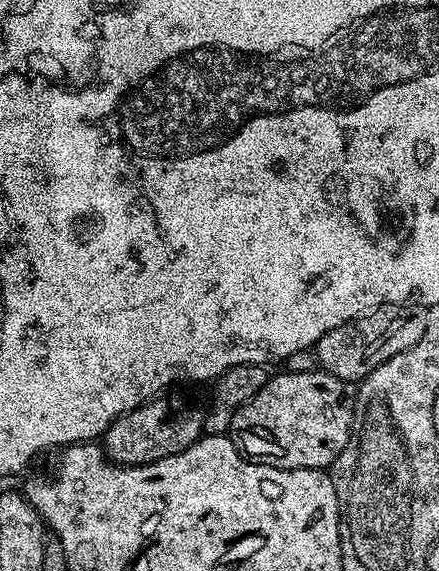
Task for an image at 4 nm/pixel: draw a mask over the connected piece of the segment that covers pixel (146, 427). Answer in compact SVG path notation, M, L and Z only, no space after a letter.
M163 400L145 402L135 410L129 410L107 428L104 435L104 449L107 458L119 466L143 466L145 462L164 460L164 456L176 456L184 452L196 441L203 437L204 418L201 413L189 414L182 410L173 414L170 406Z

